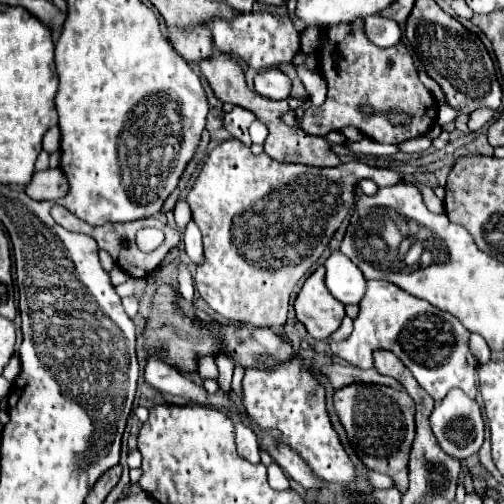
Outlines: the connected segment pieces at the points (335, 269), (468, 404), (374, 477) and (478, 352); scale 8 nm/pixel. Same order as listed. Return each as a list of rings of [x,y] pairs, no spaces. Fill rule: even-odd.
[[[334,251],[326,263],[326,287],[342,303],[360,303],[366,279],[362,271],[340,251]]]
[[[452,389],[442,403],[438,403],[430,415],[430,427],[440,443],[440,447],[456,457],[456,459],[468,459],[470,455],[478,453],[484,443],[484,419],[480,413],[480,407],[474,399],[464,395],[460,389]]]
[[[372,471],[372,473],[370,473],[370,481],[372,481],[372,485],[374,485],[374,487],[378,487],[378,489],[392,489],[392,487],[396,487],[396,485],[394,485],[394,481],[392,481],[390,477],[380,475],[380,473],[376,473],[376,471]]]
[[[478,333],[470,335],[470,351],[474,353],[474,357],[480,363],[488,363],[490,361],[490,349],[488,349],[486,341],[482,339],[482,335],[478,335]]]

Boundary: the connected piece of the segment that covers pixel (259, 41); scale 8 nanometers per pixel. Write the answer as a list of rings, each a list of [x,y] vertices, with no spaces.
[[[244,13],[236,15],[232,21],[224,19],[214,19],[212,21],[212,37],[214,45],[228,53],[230,57],[242,59],[246,65],[254,69],[266,69],[278,63],[290,63],[294,53],[300,49],[300,35],[294,29],[292,21],[286,17],[278,21],[272,13]]]

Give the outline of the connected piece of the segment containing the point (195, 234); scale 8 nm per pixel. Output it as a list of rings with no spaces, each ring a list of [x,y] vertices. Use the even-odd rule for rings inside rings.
[[[191,220],[183,233],[183,251],[193,263],[200,265],[204,261],[202,234]]]

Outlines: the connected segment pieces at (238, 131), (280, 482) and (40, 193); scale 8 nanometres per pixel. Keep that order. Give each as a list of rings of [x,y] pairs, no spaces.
[[[234,107],[230,113],[226,113],[224,117],[224,127],[234,137],[242,141],[245,145],[252,145],[249,135],[250,123],[256,119],[254,113],[242,109],[242,107]]]
[[[270,465],[268,467],[268,483],[272,489],[288,489],[288,477],[284,475],[284,471],[278,465]]]
[[[60,169],[36,171],[24,191],[30,199],[36,199],[36,201],[46,201],[46,199],[56,201],[66,195],[68,181]]]

